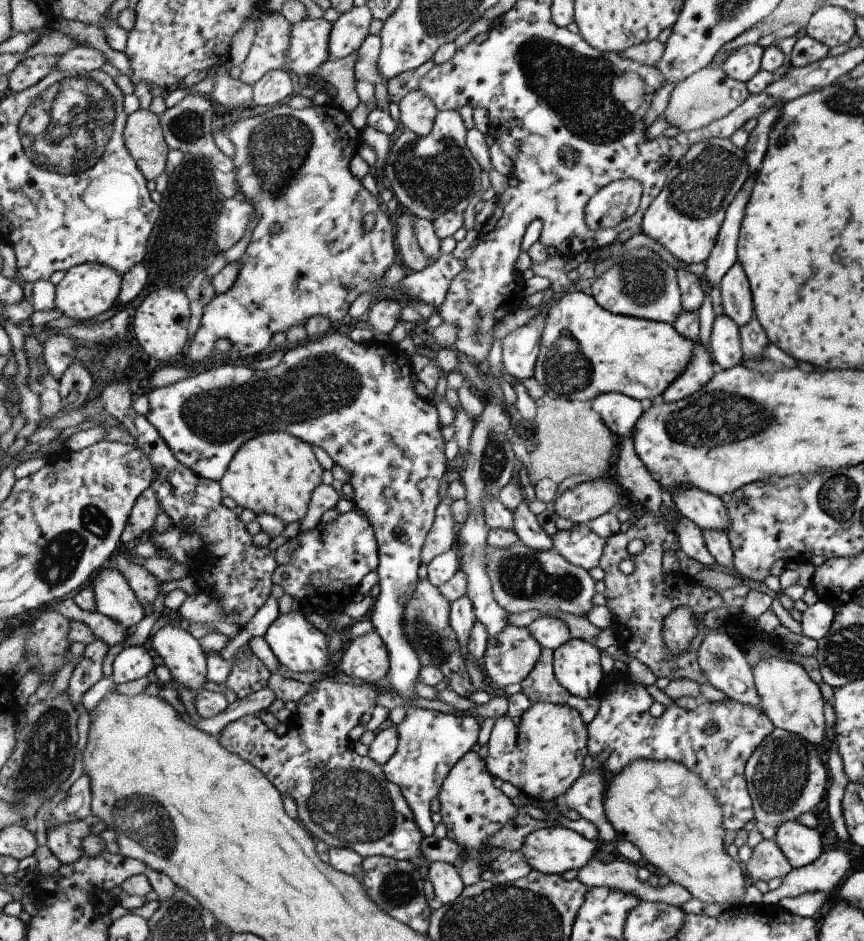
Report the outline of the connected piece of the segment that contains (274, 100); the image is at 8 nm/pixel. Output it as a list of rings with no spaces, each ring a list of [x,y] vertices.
[[[271,70],[255,84],[253,105],[273,108],[279,106],[279,102],[283,102],[285,98],[293,97],[296,92],[295,82],[286,71]]]

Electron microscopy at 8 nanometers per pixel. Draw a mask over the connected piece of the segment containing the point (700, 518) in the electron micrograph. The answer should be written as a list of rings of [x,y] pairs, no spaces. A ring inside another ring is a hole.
[[[679,488],[672,496],[673,504],[683,518],[691,520],[699,530],[721,530],[727,534],[729,518],[719,497],[699,488]]]

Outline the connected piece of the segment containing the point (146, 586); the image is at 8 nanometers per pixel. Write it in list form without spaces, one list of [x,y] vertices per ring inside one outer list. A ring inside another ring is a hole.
[[[123,553],[114,555],[110,561],[115,562],[117,569],[129,580],[129,586],[133,588],[133,592],[143,606],[152,605],[157,600],[159,596],[157,581],[159,580],[147,568],[129,562],[127,558],[123,558]]]

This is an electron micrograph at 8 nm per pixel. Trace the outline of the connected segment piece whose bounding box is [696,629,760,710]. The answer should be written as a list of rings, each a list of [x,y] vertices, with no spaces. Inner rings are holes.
[[[721,629],[709,630],[699,644],[696,663],[703,672],[706,682],[716,690],[723,692],[727,698],[740,704],[759,708],[759,696],[752,680],[751,667],[745,660],[745,654],[739,646]]]

